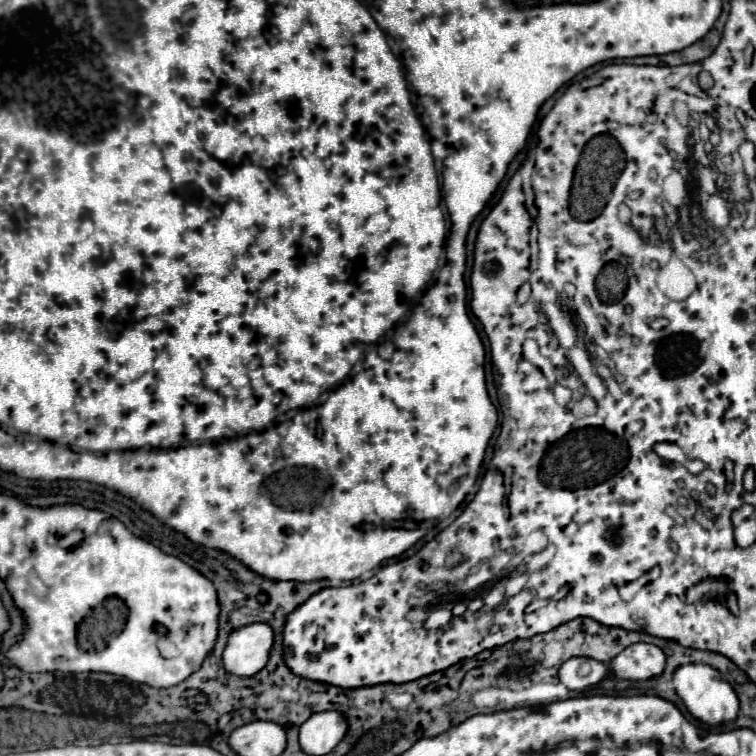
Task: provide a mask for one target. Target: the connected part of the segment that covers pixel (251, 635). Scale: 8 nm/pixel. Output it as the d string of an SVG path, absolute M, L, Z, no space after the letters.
M246 624L230 632L222 664L226 672L236 676L254 676L266 666L270 648L272 628L268 628L268 624Z

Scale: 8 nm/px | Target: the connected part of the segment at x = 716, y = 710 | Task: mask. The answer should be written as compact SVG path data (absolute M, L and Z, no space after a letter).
M684 664L674 672L674 686L678 696L684 700L686 708L694 718L708 726L718 726L718 724L728 724L734 722L740 710L738 696L734 688L720 678L720 672L706 666L706 664Z

